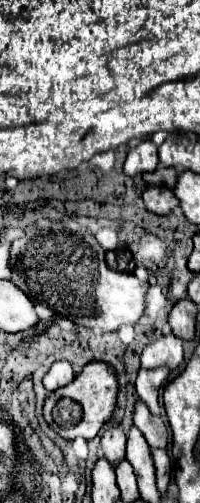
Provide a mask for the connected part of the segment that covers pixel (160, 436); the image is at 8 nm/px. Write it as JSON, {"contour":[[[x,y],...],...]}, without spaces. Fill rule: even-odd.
{"contour":[[[142,400],[134,404],[134,426],[146,436],[146,442],[150,448],[166,448],[168,434],[162,418],[150,414],[150,410],[144,406]]]}

